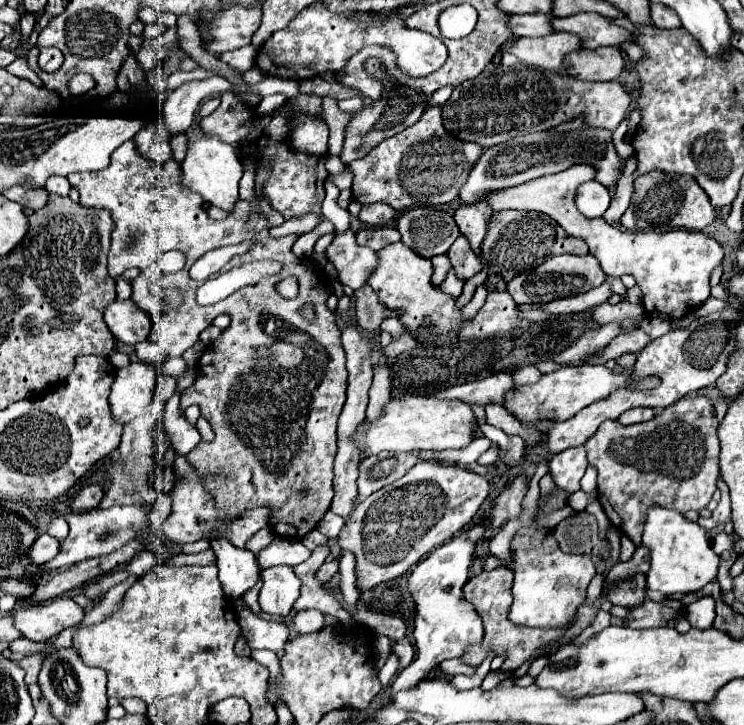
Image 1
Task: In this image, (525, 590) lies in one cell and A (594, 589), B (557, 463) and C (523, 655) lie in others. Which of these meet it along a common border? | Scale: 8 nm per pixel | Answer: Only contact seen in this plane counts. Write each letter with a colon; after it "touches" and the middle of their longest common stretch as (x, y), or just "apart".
A: touches (588, 585)
B: touches (563, 488)
C: touches (533, 626)

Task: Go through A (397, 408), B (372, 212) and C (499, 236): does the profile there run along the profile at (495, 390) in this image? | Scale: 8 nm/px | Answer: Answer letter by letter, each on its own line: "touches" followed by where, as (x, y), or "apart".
A: touches (452, 399)
B: apart
C: apart

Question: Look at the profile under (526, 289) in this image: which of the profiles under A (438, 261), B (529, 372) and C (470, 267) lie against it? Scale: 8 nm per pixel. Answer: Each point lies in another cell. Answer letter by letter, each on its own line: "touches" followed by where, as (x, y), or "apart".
A: apart
B: apart
C: apart

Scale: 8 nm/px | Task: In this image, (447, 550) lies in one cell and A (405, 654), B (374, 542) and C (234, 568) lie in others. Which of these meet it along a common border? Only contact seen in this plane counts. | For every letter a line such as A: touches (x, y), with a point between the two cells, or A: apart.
A: touches (406, 666)
B: touches (434, 549)
C: apart

